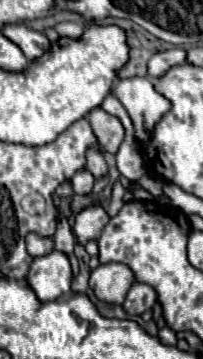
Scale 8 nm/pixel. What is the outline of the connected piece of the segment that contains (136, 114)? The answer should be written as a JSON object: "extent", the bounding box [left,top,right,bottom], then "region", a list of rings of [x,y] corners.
{"extent":[112,78,172,152],"region":[[[150,78],[118,80],[112,90],[132,120],[134,148],[142,152],[150,144],[154,126],[172,108],[172,104],[154,88]]]}

